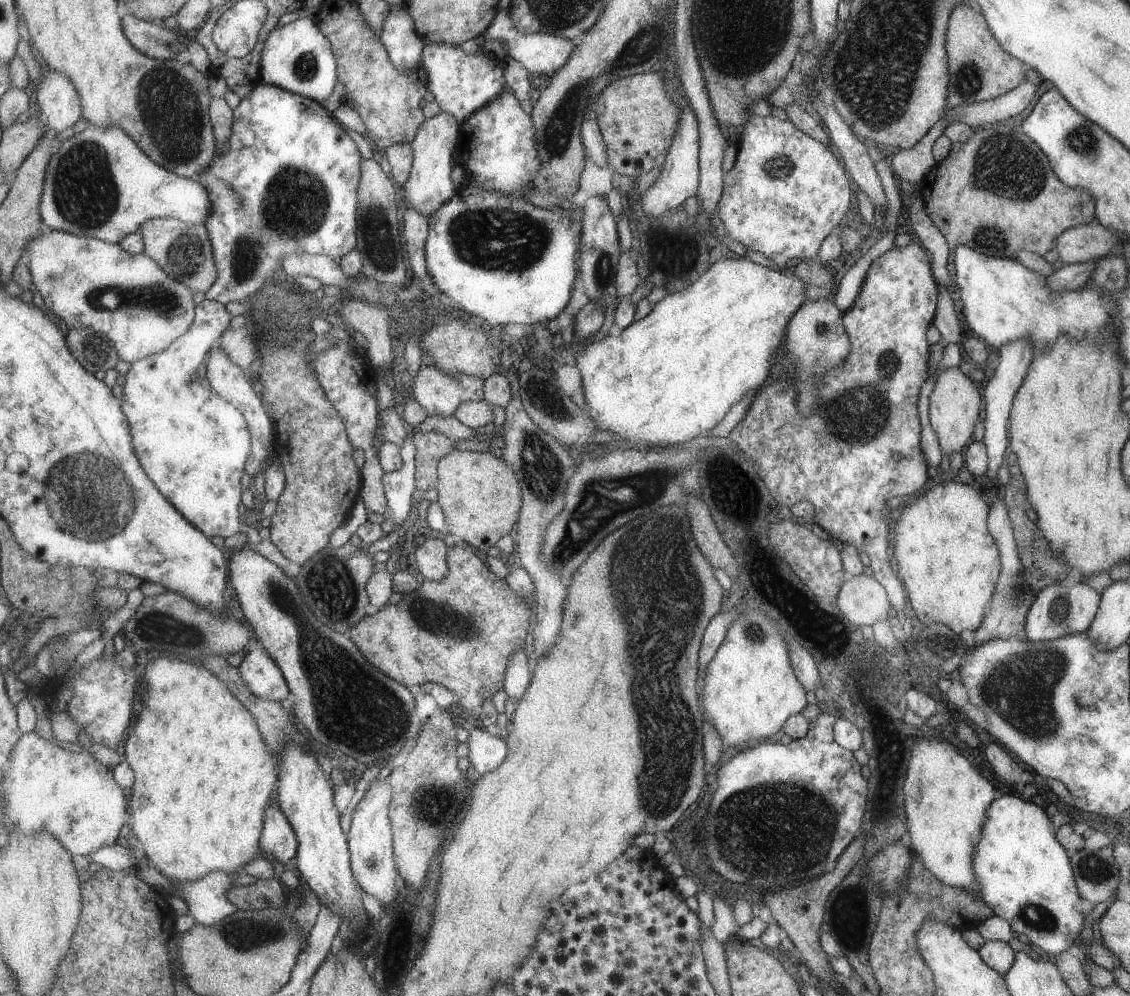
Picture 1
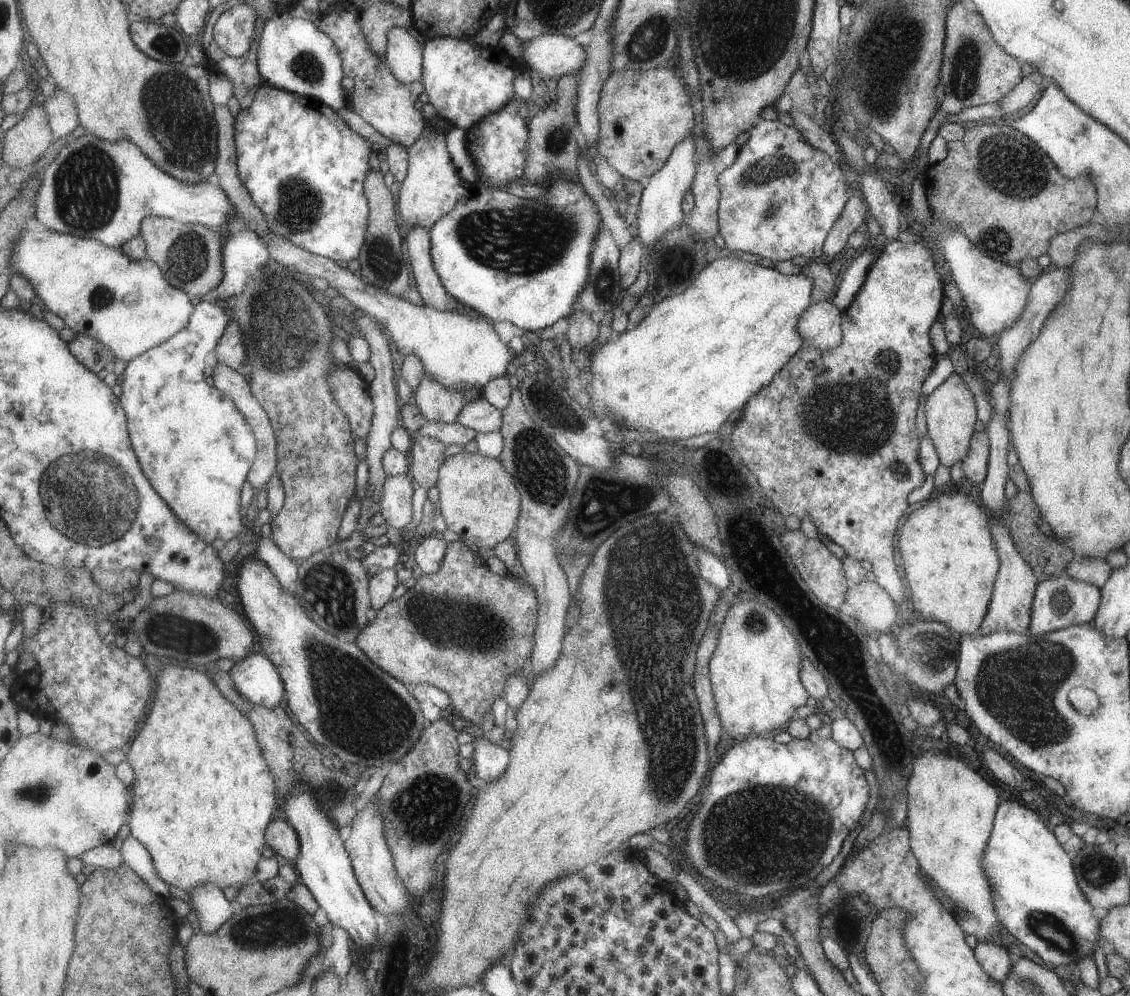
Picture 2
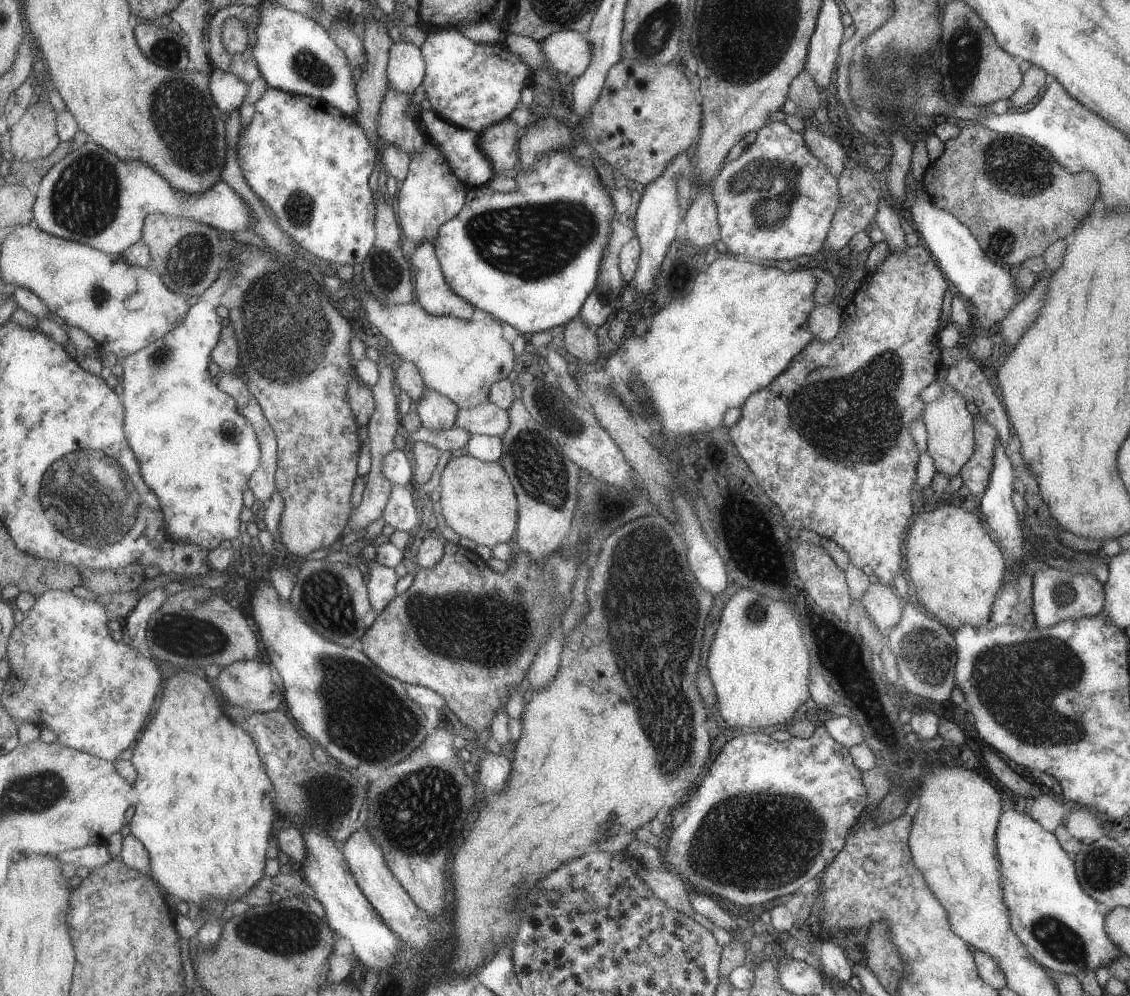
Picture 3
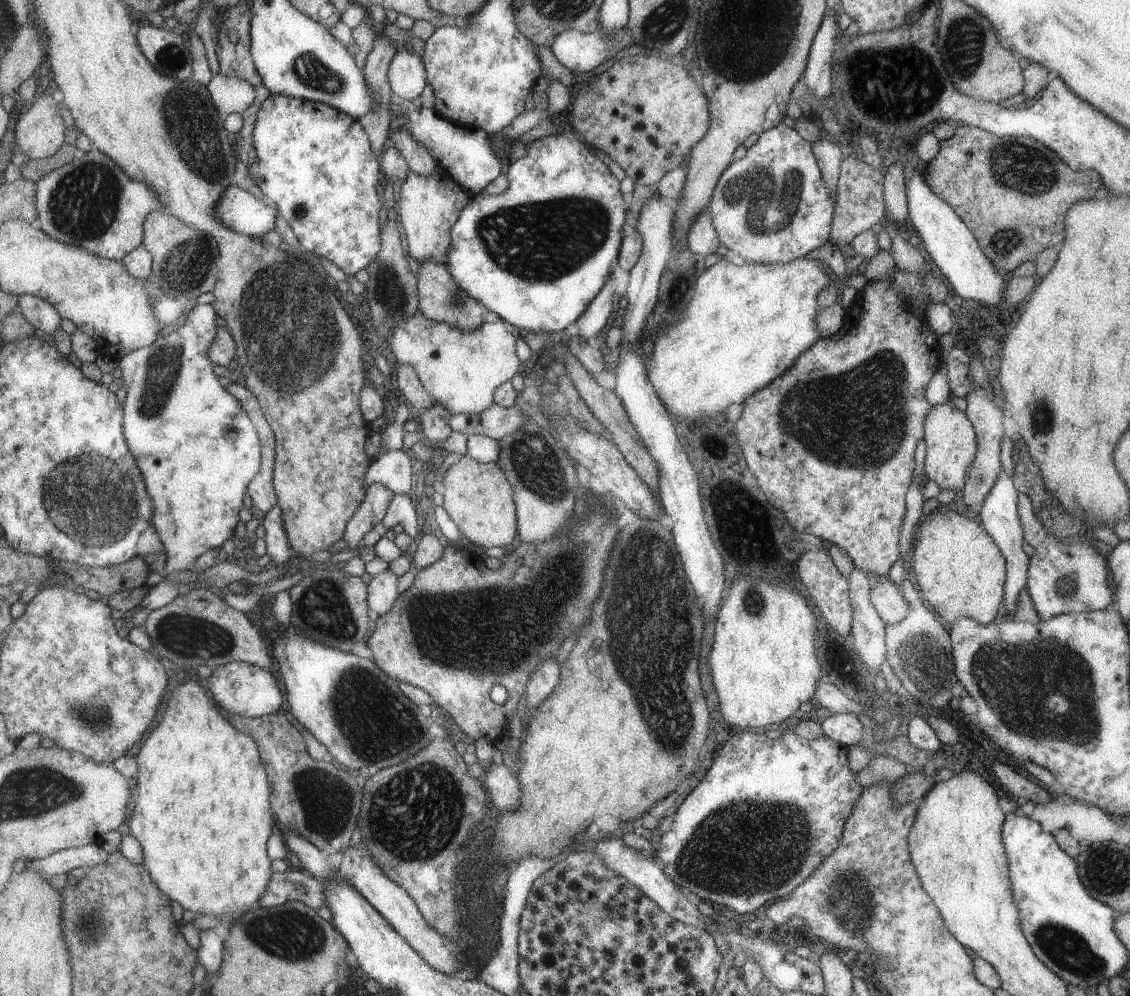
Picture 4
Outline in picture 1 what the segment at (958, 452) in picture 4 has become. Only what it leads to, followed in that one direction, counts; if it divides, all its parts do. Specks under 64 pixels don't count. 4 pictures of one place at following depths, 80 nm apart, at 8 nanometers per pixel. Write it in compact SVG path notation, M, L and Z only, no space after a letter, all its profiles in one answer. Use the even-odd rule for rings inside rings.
M957 365L941 369L935 377L931 394L928 398L928 419L940 446L940 450L948 456L951 452L963 452L967 438L973 432L973 424L979 418L981 398L977 396L977 388L967 376L961 374Z

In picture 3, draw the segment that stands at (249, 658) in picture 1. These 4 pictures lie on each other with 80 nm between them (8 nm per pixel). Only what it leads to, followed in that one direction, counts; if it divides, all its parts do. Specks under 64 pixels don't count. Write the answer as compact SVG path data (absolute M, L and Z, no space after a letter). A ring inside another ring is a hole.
M259 658L237 661L226 665L218 674L218 692L223 696L222 701L233 701L238 707L250 711L272 711L283 704L283 687L272 664L265 664Z

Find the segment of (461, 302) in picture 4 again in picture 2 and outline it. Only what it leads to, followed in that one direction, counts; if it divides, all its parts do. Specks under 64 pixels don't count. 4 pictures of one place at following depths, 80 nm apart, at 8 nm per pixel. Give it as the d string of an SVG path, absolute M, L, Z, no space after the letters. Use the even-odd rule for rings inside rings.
M414 226L409 230L406 242L410 268L425 306L456 312L456 299L443 286L441 275L434 267L430 230L427 227Z

